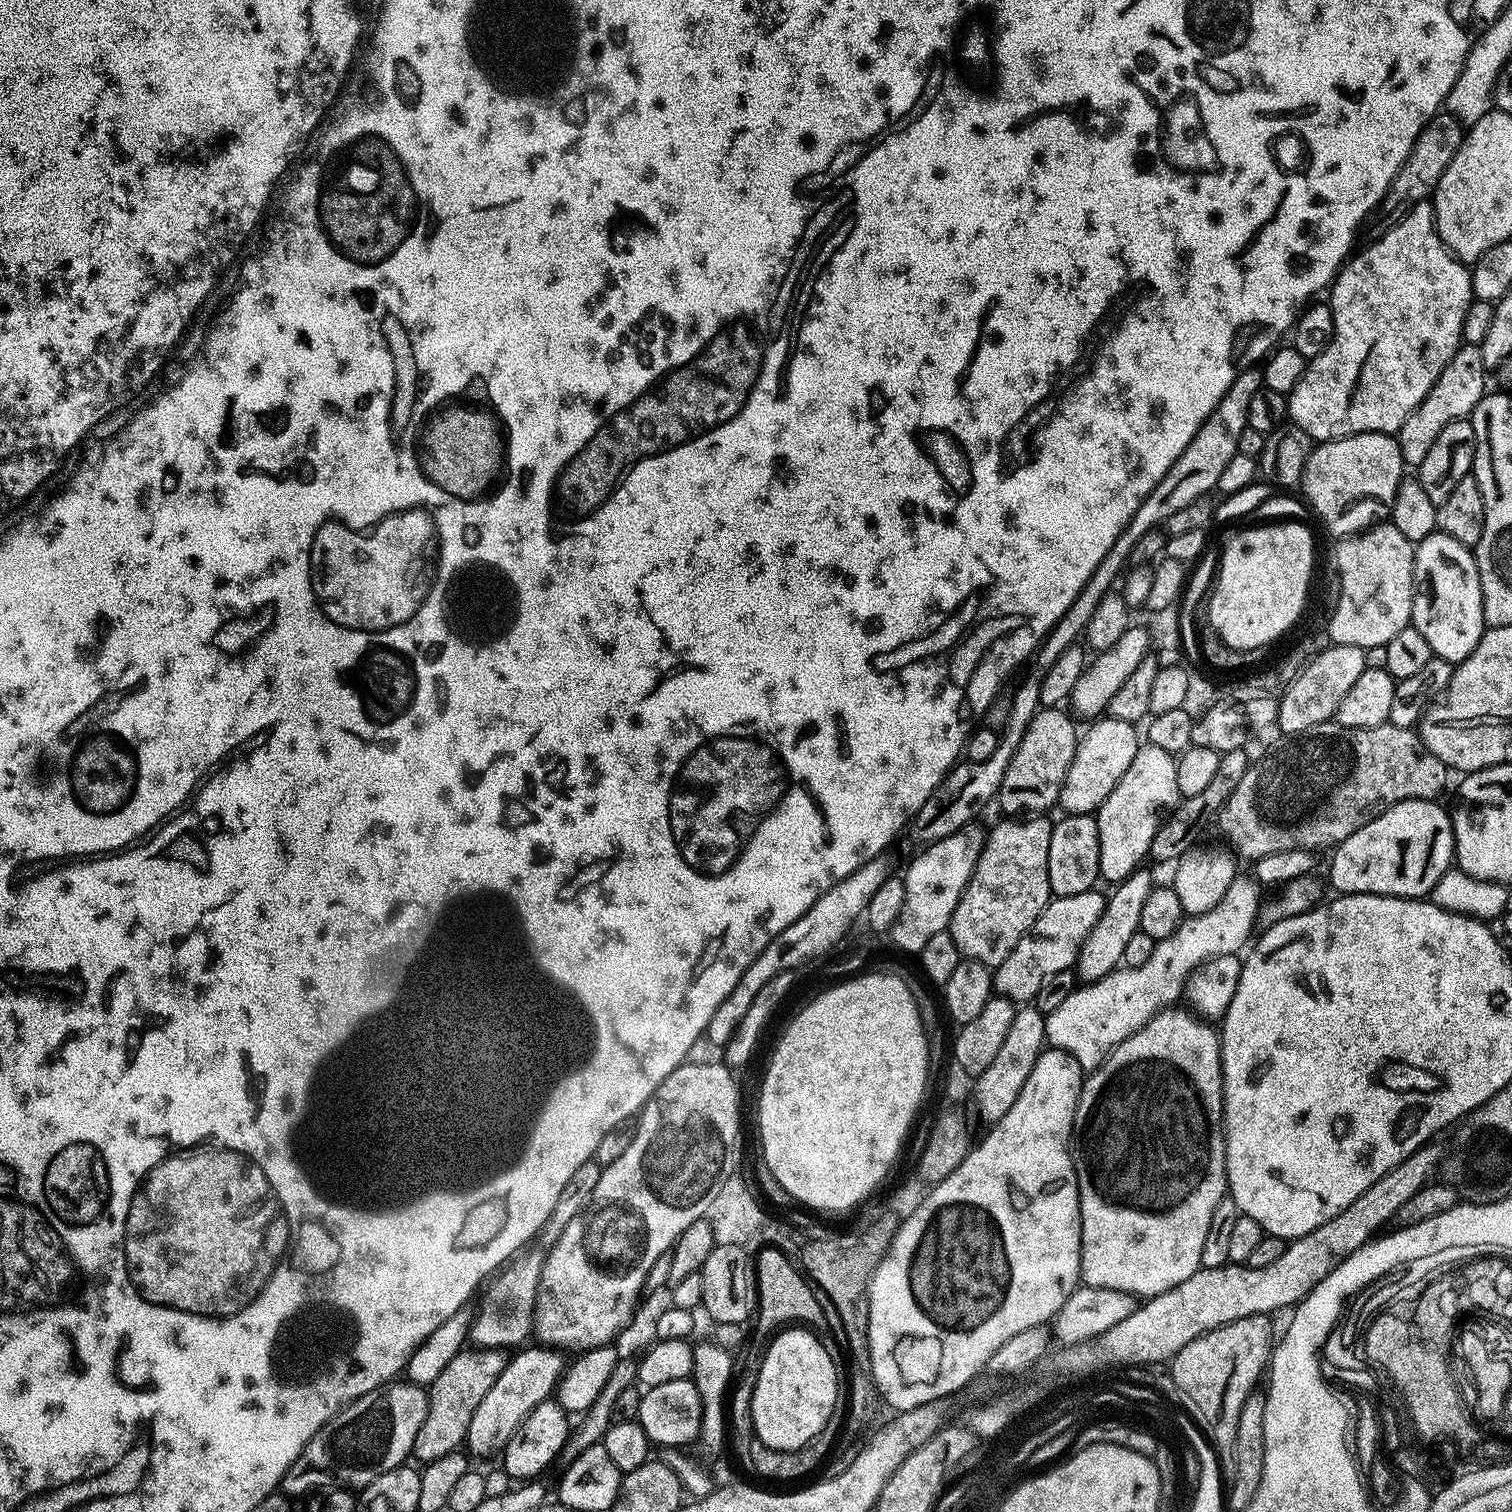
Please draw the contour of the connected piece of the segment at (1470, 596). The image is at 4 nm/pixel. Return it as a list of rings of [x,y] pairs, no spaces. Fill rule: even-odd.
[[[1433,530],[1420,537],[1412,554],[1411,627],[1426,638],[1433,657],[1459,662],[1472,652],[1486,630],[1480,594],[1480,575],[1469,545]]]

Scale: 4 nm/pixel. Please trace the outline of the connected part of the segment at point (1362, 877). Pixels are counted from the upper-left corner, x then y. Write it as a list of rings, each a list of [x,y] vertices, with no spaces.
[[[1403,800],[1390,804],[1388,809],[1380,812],[1366,826],[1354,830],[1350,838],[1335,845],[1332,865],[1328,876],[1340,894],[1369,892],[1375,896],[1406,896],[1424,898],[1442,878],[1444,872],[1454,864],[1454,845],[1452,843],[1452,817],[1449,809],[1443,808],[1436,800]]]

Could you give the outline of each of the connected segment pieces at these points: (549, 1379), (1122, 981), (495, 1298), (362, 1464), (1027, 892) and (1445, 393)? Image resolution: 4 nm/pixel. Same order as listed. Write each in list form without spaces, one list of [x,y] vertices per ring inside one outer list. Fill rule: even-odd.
[[[547,1346],[535,1347],[525,1347],[520,1350],[525,1352],[517,1351],[517,1356],[512,1356],[507,1361],[505,1368],[498,1374],[497,1381],[474,1410],[466,1437],[466,1448],[469,1448],[467,1451],[473,1457],[488,1456],[491,1452],[499,1453],[504,1443],[514,1434],[514,1430],[518,1430],[520,1423],[555,1393],[556,1385],[566,1367],[566,1360],[560,1357],[563,1355]]]
[[[1238,874],[1213,910],[1185,917],[1166,939],[1157,941],[1142,966],[1121,966],[1105,978],[1077,987],[1058,1010],[1047,1013],[1044,1022],[1047,1043],[1070,1053],[1083,1071],[1101,1067],[1109,1055],[1108,1049],[1119,1047],[1126,1037],[1132,1036],[1157,1012],[1181,997],[1184,981],[1200,964],[1215,956],[1235,955],[1241,951],[1256,924],[1259,905],[1255,882]]]
[[[516,1264],[509,1268],[491,1286],[484,1302],[475,1313],[470,1335],[473,1345],[509,1350],[508,1348],[515,1349],[523,1345],[523,1340],[533,1335],[532,1314],[536,1309],[536,1290],[540,1285],[540,1264]]]
[[[392,1382],[377,1391],[367,1392],[334,1414],[288,1467],[280,1479],[279,1491],[293,1498],[315,1488],[360,1490],[374,1482],[378,1474],[401,1467],[409,1459],[415,1436],[426,1418],[428,1393],[419,1383],[400,1383]]]
[[[1044,814],[1031,818],[1004,818],[1001,824],[987,829],[978,862],[970,874],[964,892],[958,898],[958,906],[952,915],[950,931],[961,957],[977,960],[989,966],[1003,962],[1023,936],[1027,936],[1032,924],[1048,905],[1048,851],[1053,821]]]
[[[1475,343],[1467,344],[1457,348],[1432,389],[1426,394],[1426,398],[1417,406],[1415,412],[1408,415],[1400,428],[1398,439],[1405,465],[1419,466],[1422,458],[1426,458],[1426,450],[1434,446],[1434,438],[1438,438],[1438,434],[1442,434],[1442,430],[1446,430],[1450,422],[1471,417],[1476,404],[1486,394],[1484,388],[1486,369],[1482,362],[1482,354]]]

